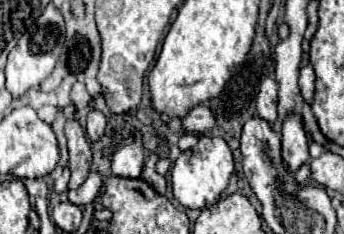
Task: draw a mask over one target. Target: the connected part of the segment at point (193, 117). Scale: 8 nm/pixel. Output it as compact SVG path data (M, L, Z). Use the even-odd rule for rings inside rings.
M193 106L183 118L181 118L181 126L185 128L185 132L195 132L195 134L205 134L215 126L215 116L209 108L205 106Z

